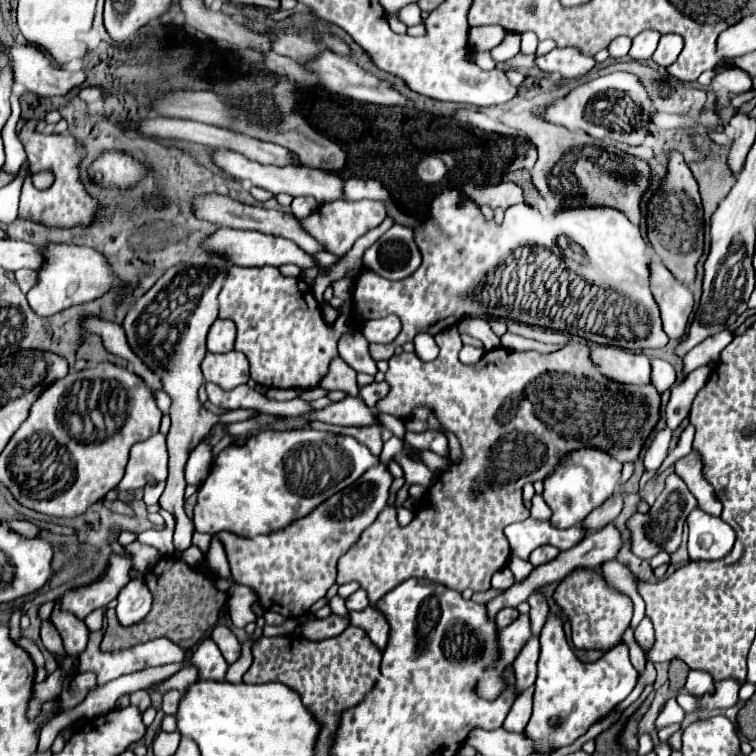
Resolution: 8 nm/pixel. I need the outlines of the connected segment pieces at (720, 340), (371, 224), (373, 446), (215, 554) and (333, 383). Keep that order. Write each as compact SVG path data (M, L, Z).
M720 331L712 337L708 337L706 341L702 341L700 345L696 345L692 351L686 353L684 357L684 377L704 365L710 365L712 361L718 359L718 355L722 353L722 349L732 341L732 333L730 331Z
M338 199L338 203L324 203L324 207L318 207L312 215L300 219L300 225L304 225L304 231L308 231L314 239L320 239L324 243L324 249L336 257L342 257L350 251L354 241L362 237L366 231L378 227L386 217L386 209L382 201L372 199L360 199L360 201L346 201Z
M318 423L318 429L322 431L330 431L330 433L340 433L340 435L350 435L354 439L358 439L362 445L366 445L372 455L380 455L383 448L383 440L381 438L381 427L376 424L374 427L336 427L336 425L326 425L326 423Z
M212 539L206 561L215 576L220 579L230 579L230 567L226 561L226 553L224 553L224 547L218 539Z
M340 355L332 359L332 363L328 365L328 375L324 375L318 387L326 391L344 391L348 397L358 395L358 385L354 381L354 369Z

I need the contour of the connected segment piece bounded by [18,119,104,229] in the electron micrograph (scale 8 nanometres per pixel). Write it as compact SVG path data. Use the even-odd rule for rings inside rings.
M30 119L26 125L18 131L18 137L26 149L28 155L28 169L30 175L24 179L22 185L22 197L20 197L20 219L30 219L48 227L58 227L58 229L70 229L78 225L92 225L96 215L104 205L100 205L92 195L86 193L86 187L80 179L80 161L84 157L84 151L80 147L80 141L66 133L66 135L42 135L36 131L38 121ZM42 169L52 169L56 175L56 181L50 189L38 191L32 185L32 175L42 171Z

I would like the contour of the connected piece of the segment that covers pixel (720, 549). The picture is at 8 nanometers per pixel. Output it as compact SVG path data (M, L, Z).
M698 507L688 515L688 553L692 559L722 559L730 553L736 533L720 517L708 515Z

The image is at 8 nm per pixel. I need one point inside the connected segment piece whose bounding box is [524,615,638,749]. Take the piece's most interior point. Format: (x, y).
(570, 696)

